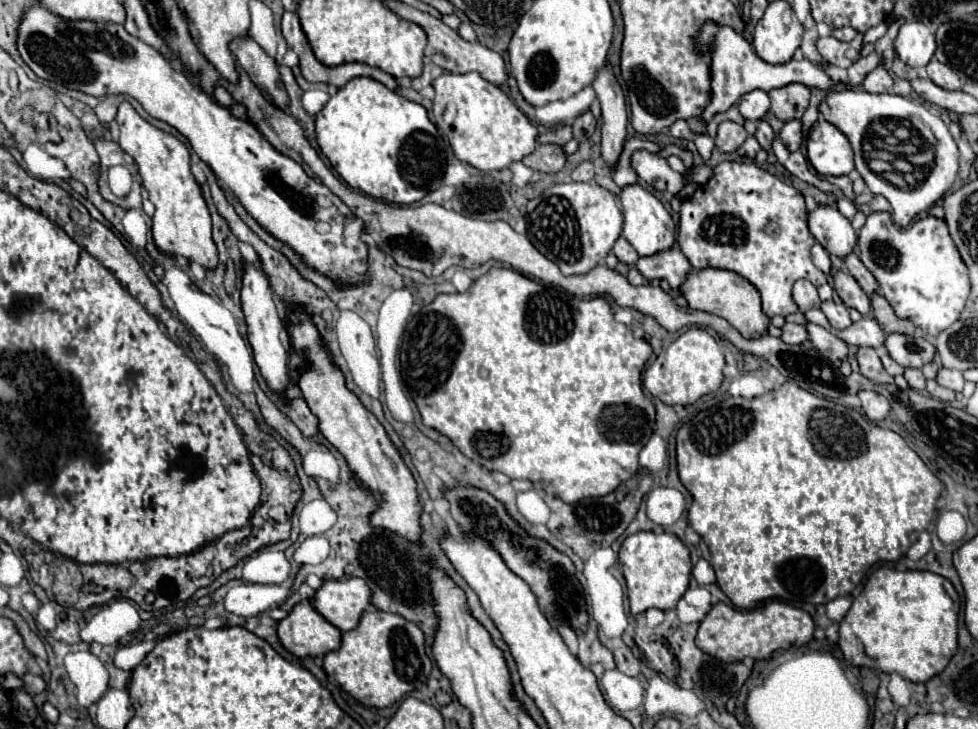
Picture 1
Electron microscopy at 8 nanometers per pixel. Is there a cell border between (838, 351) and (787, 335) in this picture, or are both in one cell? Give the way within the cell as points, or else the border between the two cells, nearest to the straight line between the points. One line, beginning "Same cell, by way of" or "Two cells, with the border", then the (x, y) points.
Two cells, with the border (786, 322), (804, 324), (805, 329), (808, 331), (809, 334), (809, 340)

